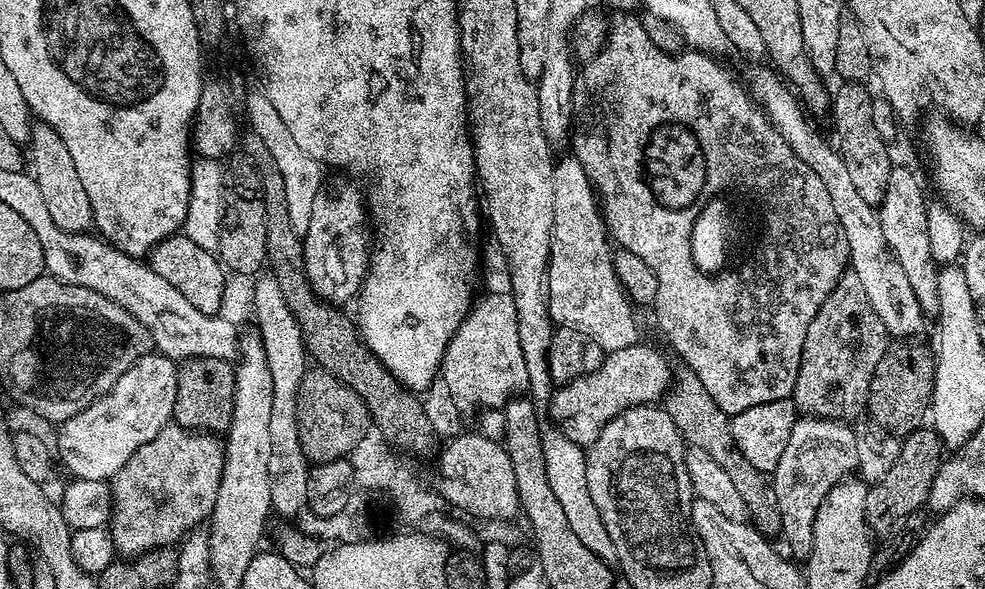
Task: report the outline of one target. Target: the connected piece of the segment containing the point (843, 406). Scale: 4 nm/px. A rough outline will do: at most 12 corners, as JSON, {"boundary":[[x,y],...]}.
{"boundary":[[845,270],[806,330],[797,413],[863,417],[890,337]]}

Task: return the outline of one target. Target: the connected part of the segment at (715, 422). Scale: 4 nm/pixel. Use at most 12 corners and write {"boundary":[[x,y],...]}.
{"boundary":[[677,367],[662,406],[734,481],[763,536],[782,526],[769,473],[750,466],[730,417]]}

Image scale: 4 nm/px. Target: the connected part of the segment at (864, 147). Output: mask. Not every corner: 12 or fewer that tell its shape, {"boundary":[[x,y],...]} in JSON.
{"boundary":[[860,82],[831,93],[835,143],[858,195],[878,206],[890,146]]}

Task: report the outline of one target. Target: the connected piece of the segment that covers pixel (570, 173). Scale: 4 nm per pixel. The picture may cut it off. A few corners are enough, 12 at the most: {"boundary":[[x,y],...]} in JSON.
{"boundary":[[555,161],[553,325],[605,354],[641,339],[597,193]]}

